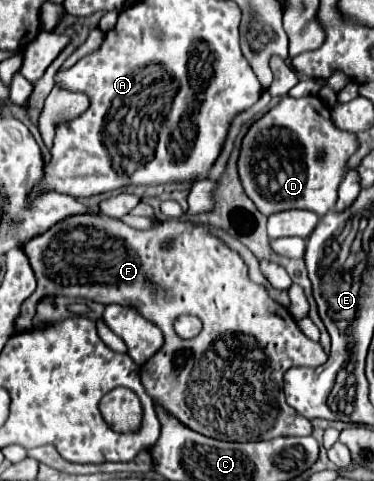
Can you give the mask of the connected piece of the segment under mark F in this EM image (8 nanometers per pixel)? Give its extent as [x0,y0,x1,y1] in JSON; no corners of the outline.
[17,216,327,442]

